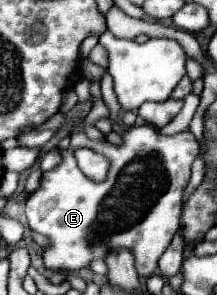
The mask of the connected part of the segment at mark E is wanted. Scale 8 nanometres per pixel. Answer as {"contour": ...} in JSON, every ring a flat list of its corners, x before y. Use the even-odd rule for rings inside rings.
{"contour":[[150,124,130,126,120,146,114,146,108,140,90,140,84,132,72,133,70,139,70,146,61,151,62,162,56,168,42,174,42,182,38,190,28,196,26,208,24,208,28,226,34,232,50,238,50,248,44,250,46,268,62,270,62,272,76,272,80,268,86,268,92,260,104,258,108,250,116,246,126,246,132,250,136,258,138,276,152,276,158,270,160,256,170,246,174,234,180,228,178,220,182,212,182,194,190,180,192,162,196,160,200,152,198,140,188,130,176,136,164,136,158,132,158,128],[82,146,104,154,112,162,106,182,92,182,80,172,80,168,76,166,74,150]]}

